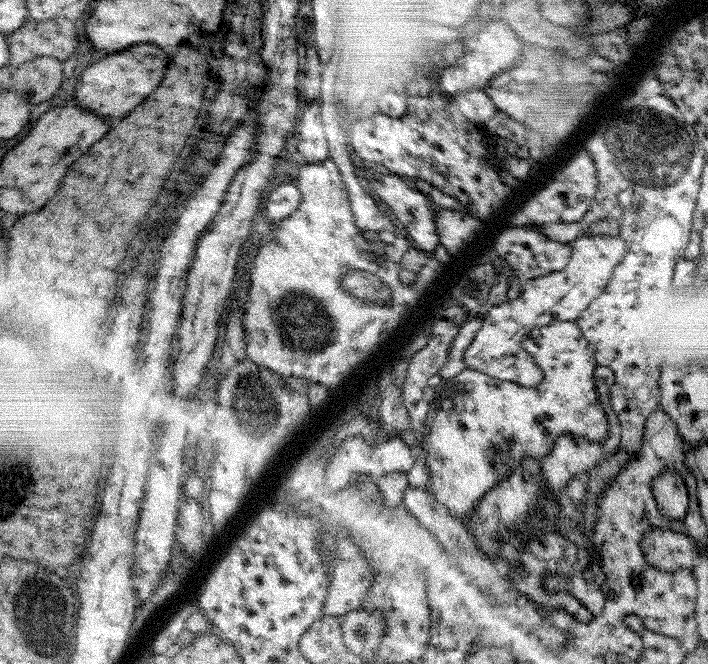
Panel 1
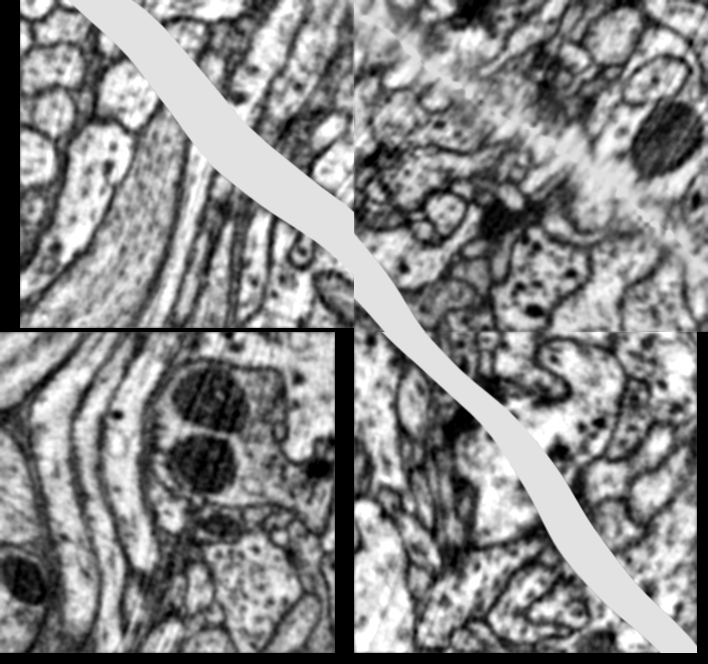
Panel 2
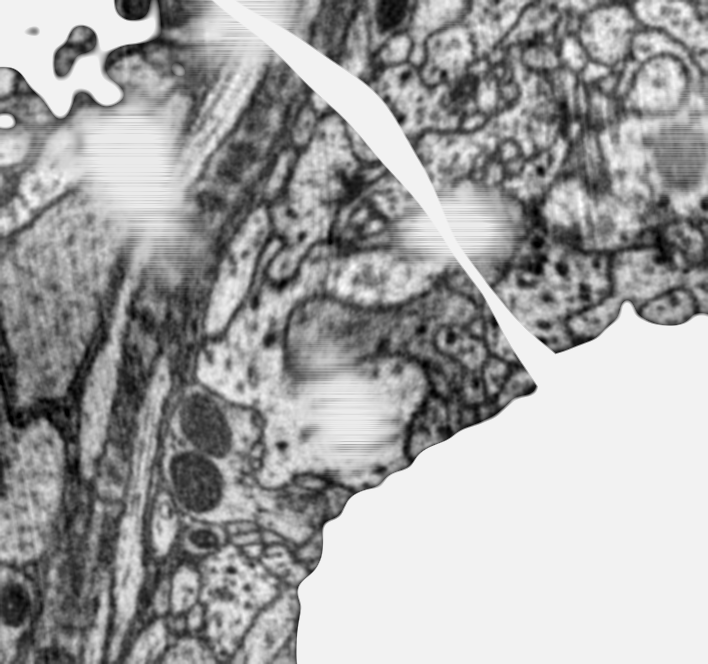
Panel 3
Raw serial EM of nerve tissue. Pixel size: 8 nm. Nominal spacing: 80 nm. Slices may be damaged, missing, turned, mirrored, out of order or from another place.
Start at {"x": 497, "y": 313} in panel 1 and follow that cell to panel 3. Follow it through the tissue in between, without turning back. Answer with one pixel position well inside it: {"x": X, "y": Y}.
{"x": 644, "y": 275}

